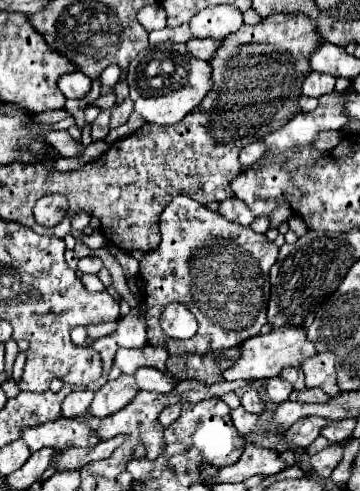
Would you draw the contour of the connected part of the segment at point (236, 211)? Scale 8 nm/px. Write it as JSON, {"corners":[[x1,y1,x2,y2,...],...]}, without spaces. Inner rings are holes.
{"corners":[[228,198,228,200,220,202,218,212,220,212,226,220,238,222,238,224,242,224,242,226,248,226,248,224,254,220,254,216,250,216,250,210,246,208,246,204,240,204,240,200,234,200,234,198]]}

